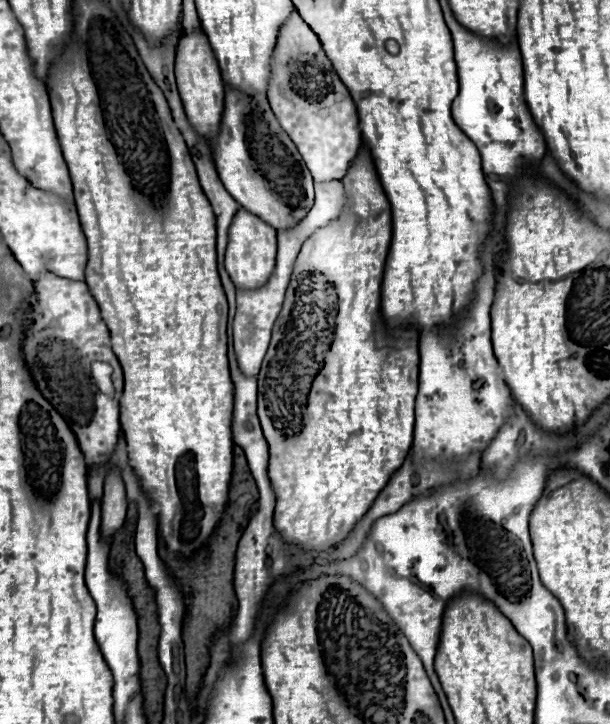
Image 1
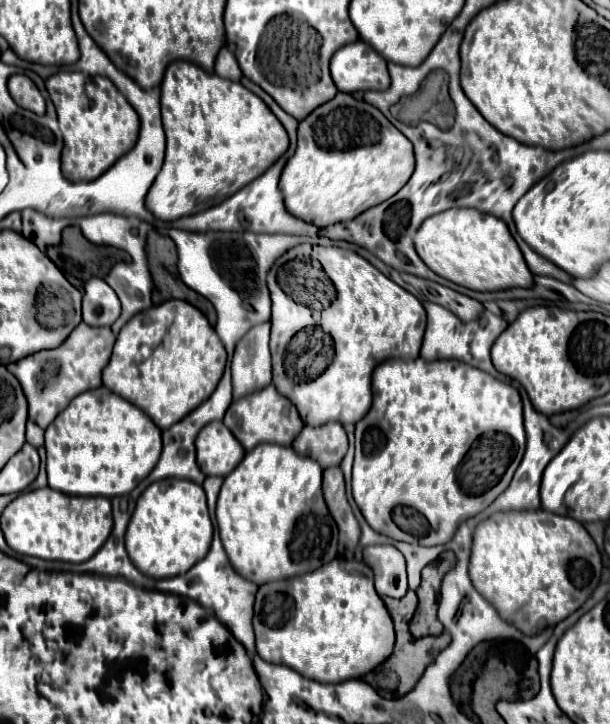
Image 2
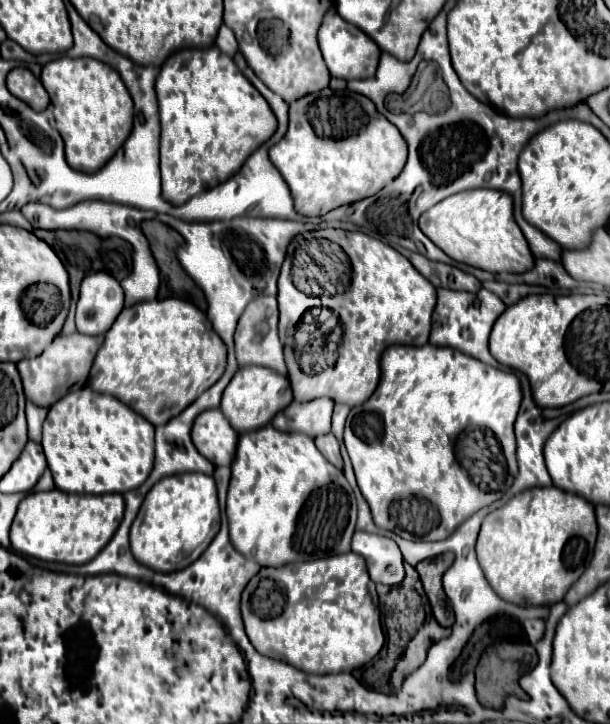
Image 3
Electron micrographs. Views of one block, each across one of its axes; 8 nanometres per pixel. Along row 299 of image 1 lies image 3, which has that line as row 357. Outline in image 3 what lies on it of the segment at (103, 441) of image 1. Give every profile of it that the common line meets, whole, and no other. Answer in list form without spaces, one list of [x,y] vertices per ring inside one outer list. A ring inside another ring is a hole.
[[[70,334],[56,338],[40,356],[32,360],[20,360],[18,370],[22,376],[26,398],[38,406],[52,406],[60,400],[66,392],[76,386],[84,386],[96,350],[100,350],[104,336],[84,336],[84,334]]]

